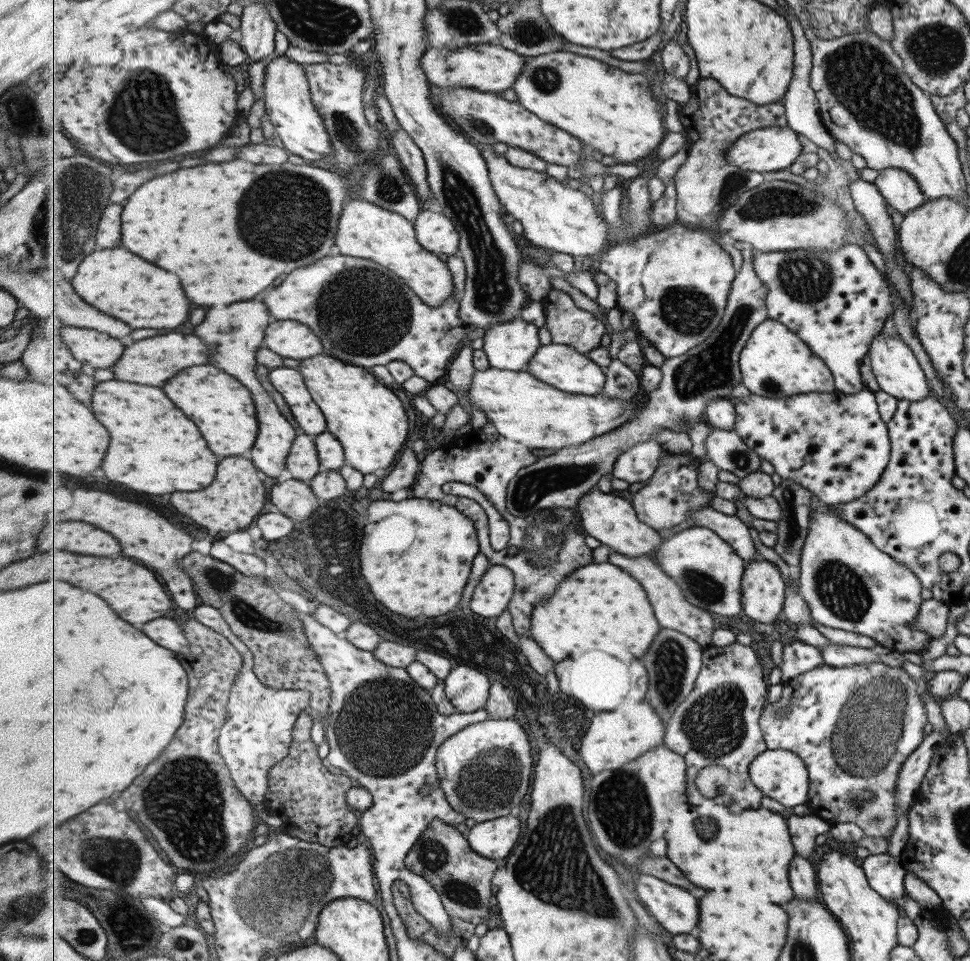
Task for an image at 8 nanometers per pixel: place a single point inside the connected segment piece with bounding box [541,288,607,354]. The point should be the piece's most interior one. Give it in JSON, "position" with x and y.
{"position":[568,324]}

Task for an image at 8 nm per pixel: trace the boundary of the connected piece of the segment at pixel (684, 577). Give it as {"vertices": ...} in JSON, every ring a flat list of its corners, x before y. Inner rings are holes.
{"vertices":[[694,526,667,535,652,558,673,577,691,604,721,616,739,616,744,610,742,580,747,561,718,532]]}

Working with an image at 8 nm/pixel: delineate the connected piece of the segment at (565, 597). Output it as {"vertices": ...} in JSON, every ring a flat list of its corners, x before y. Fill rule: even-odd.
{"vertices":[[609,561,605,564,589,564,573,571,557,588,553,598,541,601,535,606,531,626,533,638,555,662,571,656,577,648,585,646,585,640,589,638,589,644,597,640,601,642,603,634,613,634,615,638,623,640,629,652,641,658,651,648,659,630,661,624,655,618,653,606,643,586,629,572,609,564]]}

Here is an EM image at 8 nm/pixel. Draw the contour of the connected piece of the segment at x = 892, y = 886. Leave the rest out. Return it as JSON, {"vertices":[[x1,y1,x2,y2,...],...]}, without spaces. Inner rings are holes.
{"vertices":[[887,853,869,855,862,862,869,885,887,901,905,897,903,877,906,870,902,867,899,857,893,858]]}

